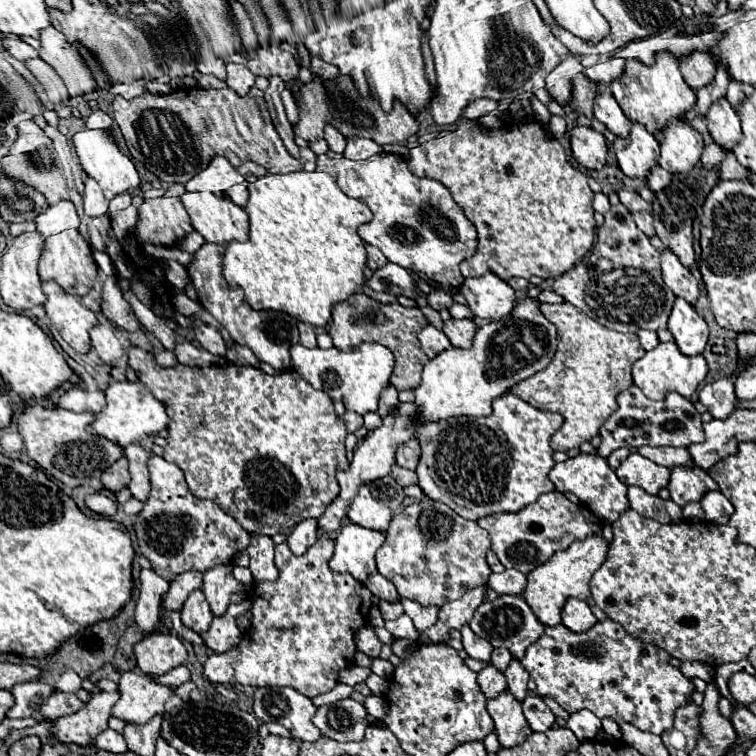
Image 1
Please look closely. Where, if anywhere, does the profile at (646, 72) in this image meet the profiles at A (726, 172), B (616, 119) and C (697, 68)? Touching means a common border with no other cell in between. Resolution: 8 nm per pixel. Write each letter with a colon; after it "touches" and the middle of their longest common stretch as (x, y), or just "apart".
A: apart
B: touches (619, 105)
C: touches (682, 76)

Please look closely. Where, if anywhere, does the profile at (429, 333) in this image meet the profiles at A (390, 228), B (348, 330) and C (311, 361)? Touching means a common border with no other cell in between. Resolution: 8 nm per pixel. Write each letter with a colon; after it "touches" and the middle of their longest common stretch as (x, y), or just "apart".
A: apart
B: touches (420, 343)
C: apart

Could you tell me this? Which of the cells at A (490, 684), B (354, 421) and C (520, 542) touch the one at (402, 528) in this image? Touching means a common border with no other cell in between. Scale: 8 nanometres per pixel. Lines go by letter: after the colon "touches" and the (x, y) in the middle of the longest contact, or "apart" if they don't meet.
A: apart
B: apart
C: touches (486, 530)

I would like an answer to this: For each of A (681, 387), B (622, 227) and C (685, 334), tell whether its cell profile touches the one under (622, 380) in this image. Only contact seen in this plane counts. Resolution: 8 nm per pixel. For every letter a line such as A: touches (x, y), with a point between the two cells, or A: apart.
A: touches (632, 367)
B: touches (597, 320)
C: apart

